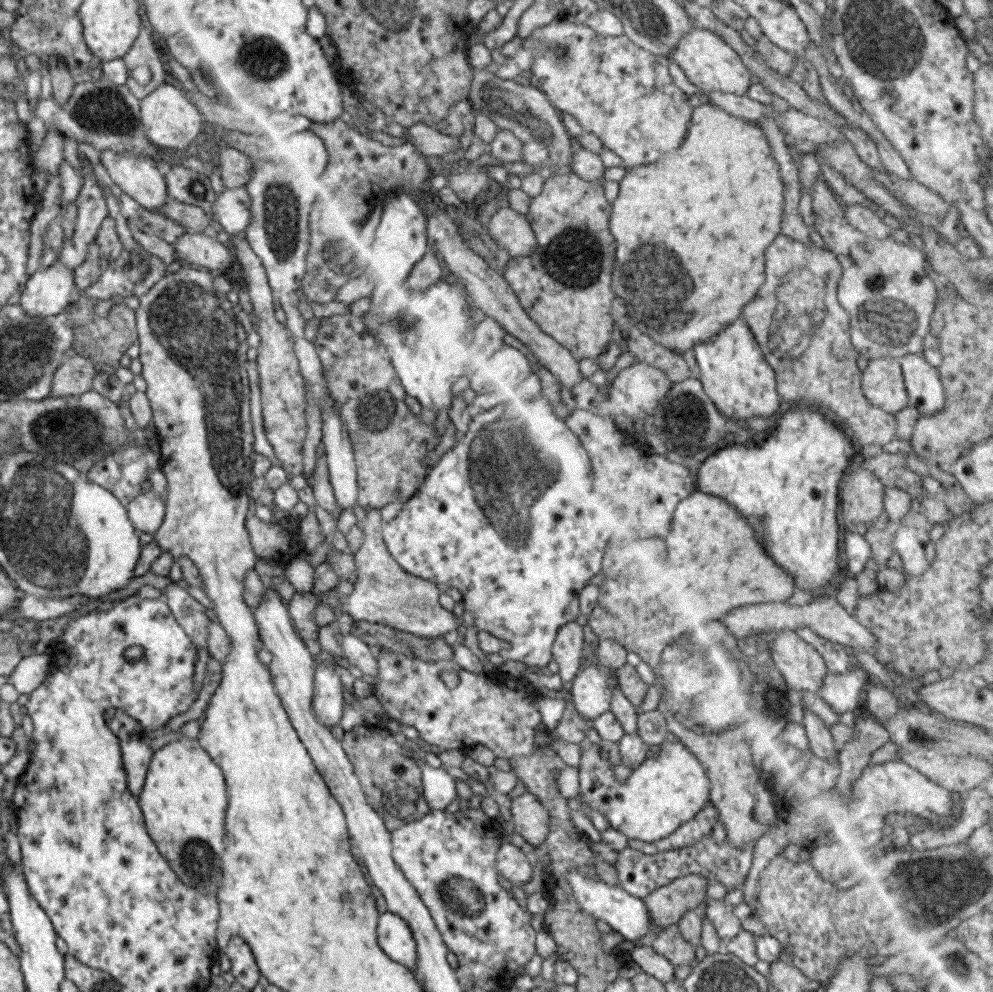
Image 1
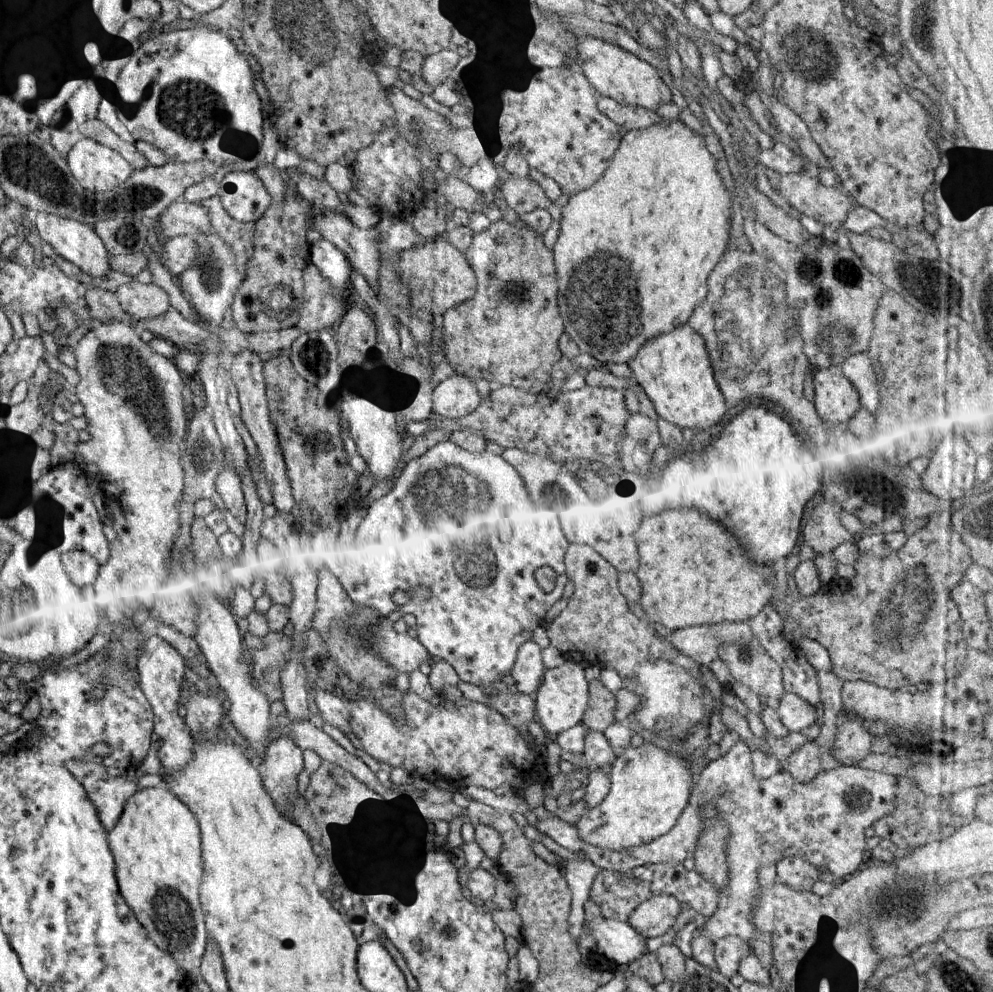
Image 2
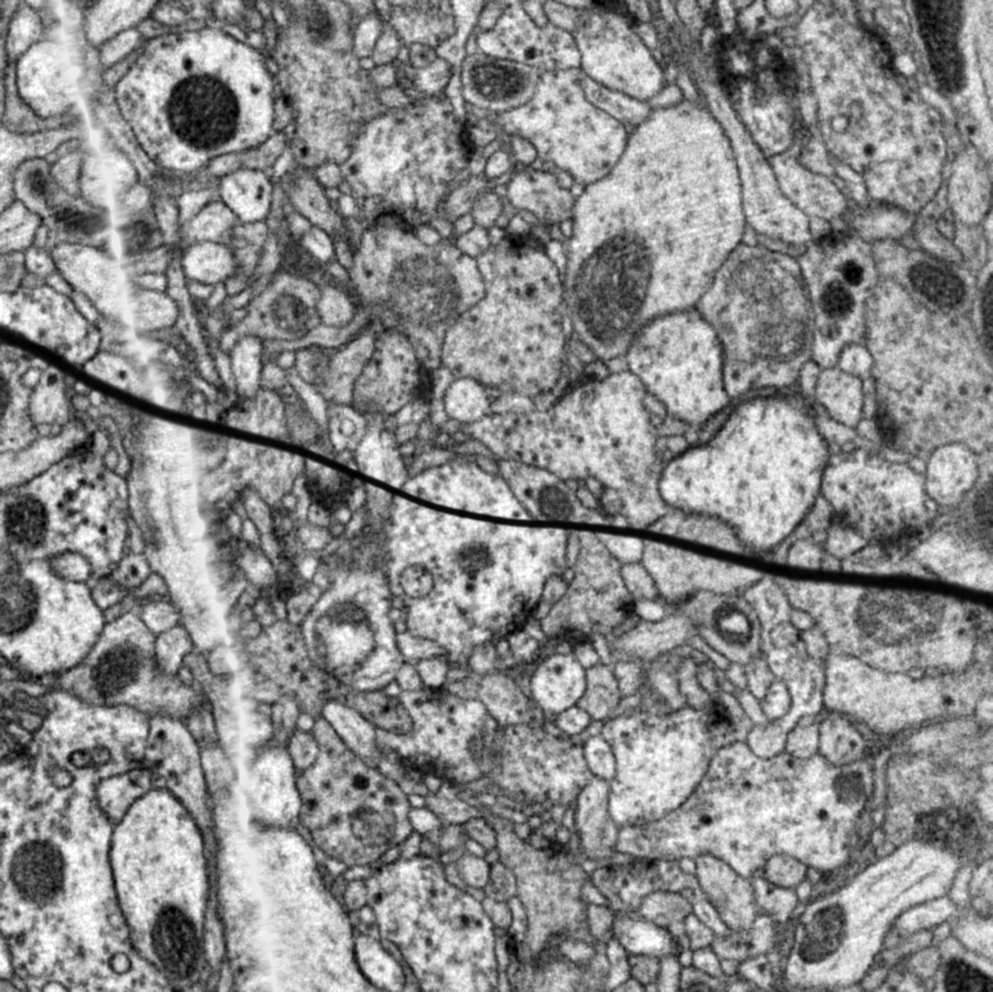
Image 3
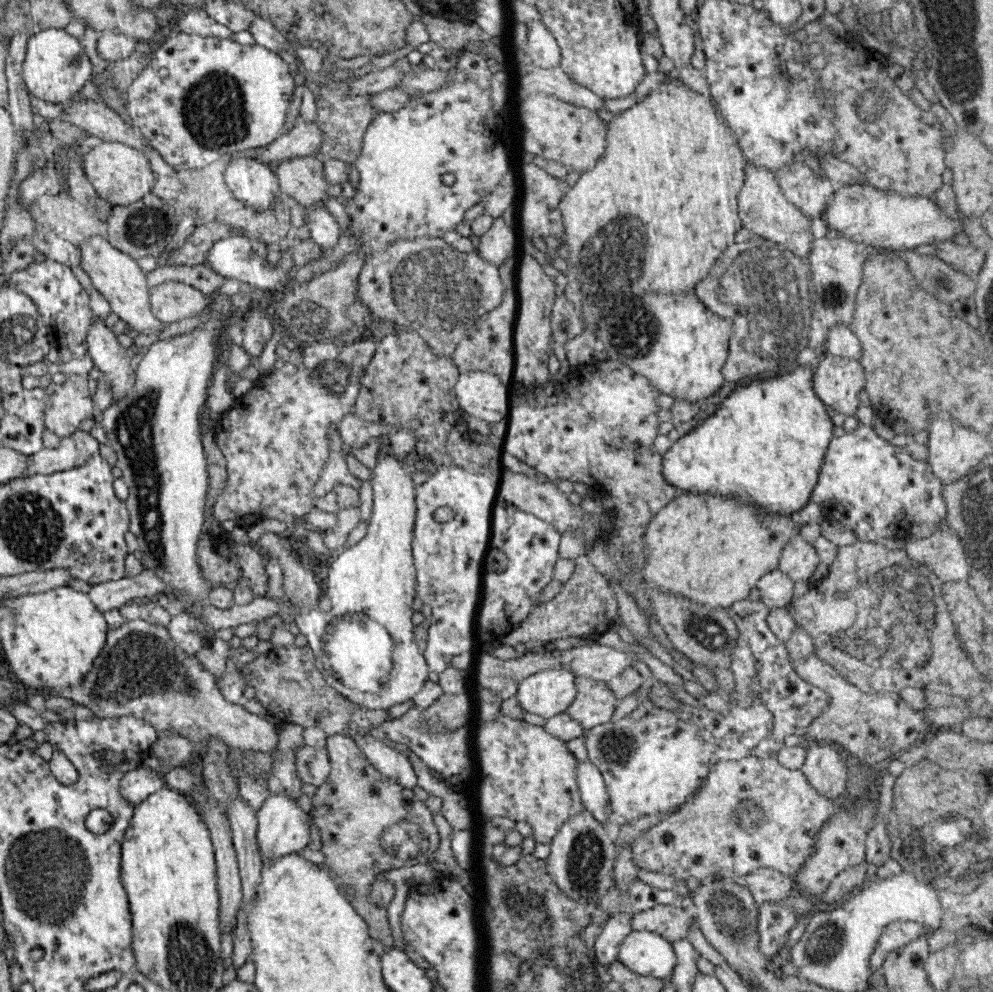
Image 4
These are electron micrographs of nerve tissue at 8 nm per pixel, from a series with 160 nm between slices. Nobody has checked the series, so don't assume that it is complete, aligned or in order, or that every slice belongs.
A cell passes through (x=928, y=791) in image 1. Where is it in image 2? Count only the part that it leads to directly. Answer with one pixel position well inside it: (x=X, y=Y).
(x=826, y=821)

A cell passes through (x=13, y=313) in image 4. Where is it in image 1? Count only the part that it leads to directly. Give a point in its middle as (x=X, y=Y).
(x=49, y=292)

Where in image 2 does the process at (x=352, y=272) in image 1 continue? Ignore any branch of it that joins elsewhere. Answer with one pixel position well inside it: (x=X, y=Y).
(x=274, y=289)

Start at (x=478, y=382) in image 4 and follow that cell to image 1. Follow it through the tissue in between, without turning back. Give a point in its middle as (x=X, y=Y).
(x=505, y=370)

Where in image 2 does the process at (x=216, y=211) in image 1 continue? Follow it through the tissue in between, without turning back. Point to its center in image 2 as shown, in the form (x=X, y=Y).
(x=179, y=254)

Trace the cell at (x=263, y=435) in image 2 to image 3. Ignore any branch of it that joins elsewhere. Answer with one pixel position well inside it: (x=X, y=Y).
(x=247, y=358)

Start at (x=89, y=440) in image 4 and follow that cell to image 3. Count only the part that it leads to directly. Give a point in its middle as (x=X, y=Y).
(x=1, y=472)

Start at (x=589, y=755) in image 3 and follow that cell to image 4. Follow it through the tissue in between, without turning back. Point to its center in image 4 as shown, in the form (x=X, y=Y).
(x=593, y=792)

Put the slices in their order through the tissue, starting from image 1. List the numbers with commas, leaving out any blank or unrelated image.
1, 2, 3, 4

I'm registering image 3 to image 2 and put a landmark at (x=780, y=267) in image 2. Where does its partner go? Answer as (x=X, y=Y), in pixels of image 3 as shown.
(x=782, y=267)

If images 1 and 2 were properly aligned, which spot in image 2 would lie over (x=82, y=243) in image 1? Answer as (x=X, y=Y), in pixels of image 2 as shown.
(x=9, y=296)

